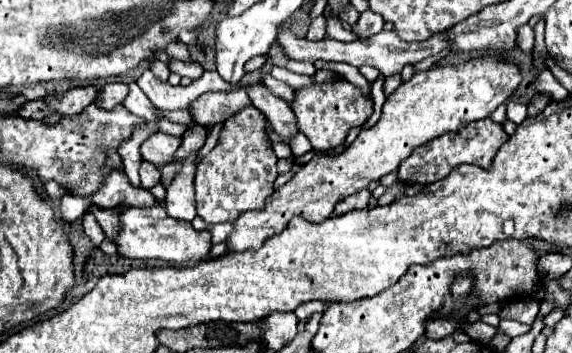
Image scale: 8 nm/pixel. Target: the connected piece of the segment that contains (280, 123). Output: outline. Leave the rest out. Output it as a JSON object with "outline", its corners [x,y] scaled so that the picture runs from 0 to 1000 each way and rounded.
{"outline":[[[460,238],[432,244],[428,255],[435,261],[442,300],[453,306],[467,329],[477,368],[491,385],[491,402],[505,408],[509,391],[523,374],[519,334],[516,334],[516,317],[509,312],[509,300],[502,289],[495,289],[491,278],[484,278],[481,266],[474,266],[470,249],[463,249]]]}

